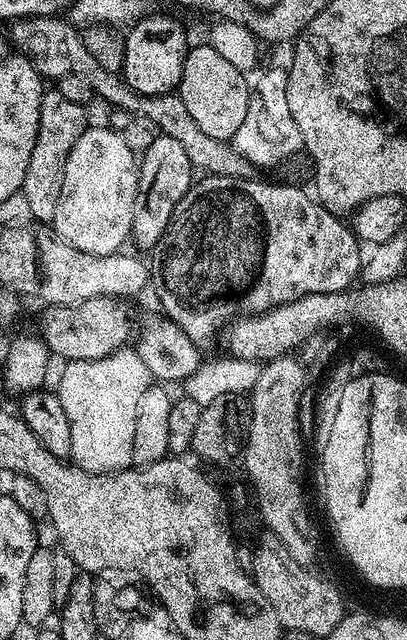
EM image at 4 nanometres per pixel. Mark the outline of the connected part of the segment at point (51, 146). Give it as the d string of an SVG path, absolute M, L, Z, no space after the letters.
M44 92L41 99L41 115L44 119L56 117L56 129L52 131L51 137L47 131L40 132L39 143L35 147L35 155L32 157L27 174L23 180L21 197L27 200L31 213L37 220L43 223L50 222L51 216L55 213L59 192L63 186L63 168L67 162L67 151L69 138L74 139L82 135L85 122L83 122L84 107L74 96L66 97L63 93Z

